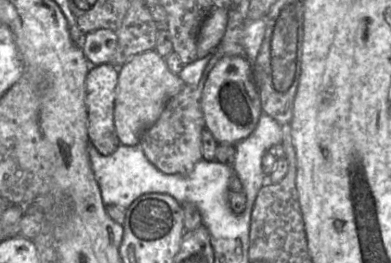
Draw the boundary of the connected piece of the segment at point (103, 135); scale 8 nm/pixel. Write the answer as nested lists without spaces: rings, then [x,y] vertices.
[[[101,64],[91,67],[86,77],[89,141],[105,156],[121,145],[114,124],[118,74],[117,67]]]

